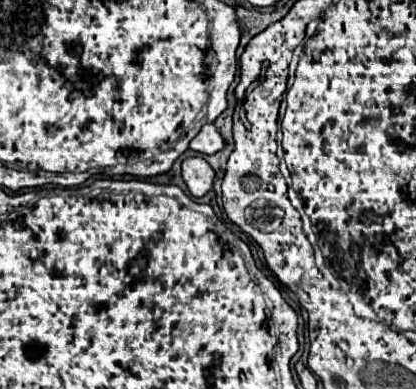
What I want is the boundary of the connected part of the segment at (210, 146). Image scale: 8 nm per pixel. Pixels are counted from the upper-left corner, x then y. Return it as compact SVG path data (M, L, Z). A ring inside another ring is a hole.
M205 124L201 132L191 140L189 148L201 156L211 156L223 148L223 138L213 124Z

